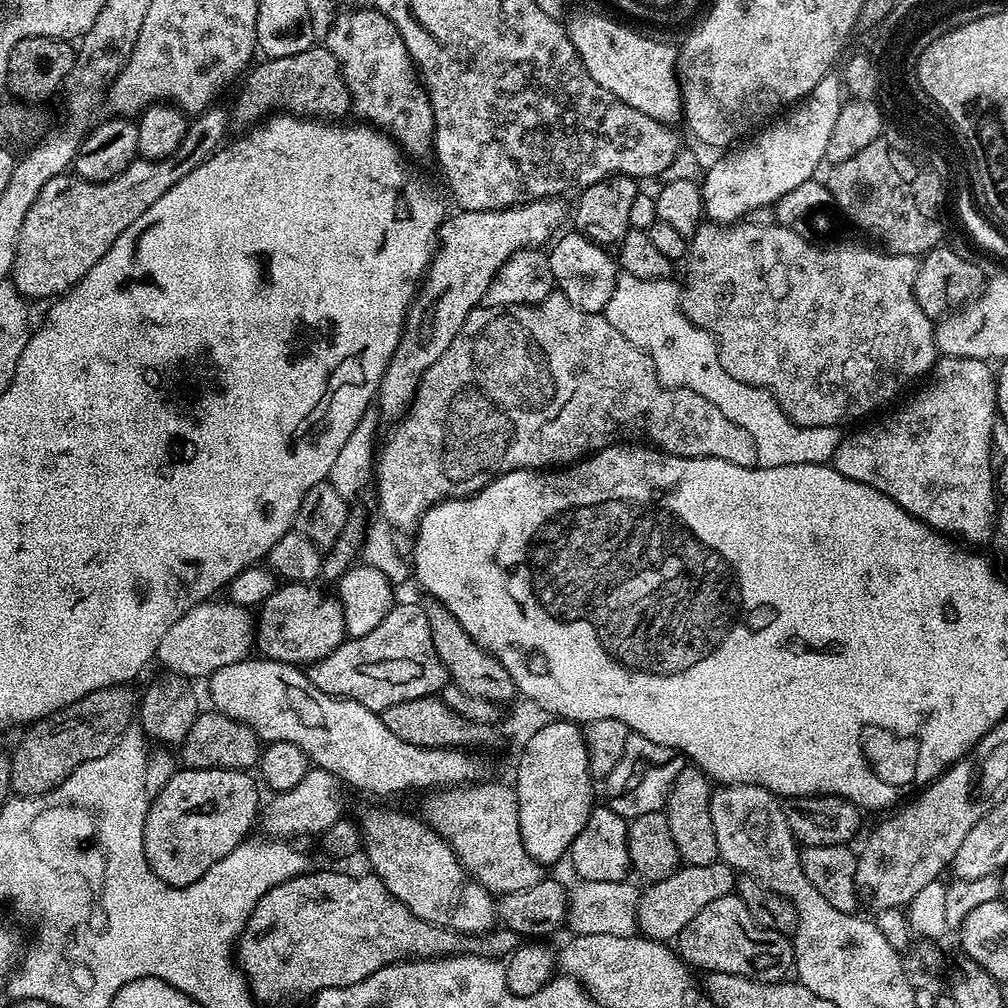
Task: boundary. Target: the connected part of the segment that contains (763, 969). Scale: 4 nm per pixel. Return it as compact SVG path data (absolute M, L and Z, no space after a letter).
M733 894L723 896L710 906L705 906L686 922L686 926L674 941L675 951L681 960L693 969L704 968L705 973L721 972L749 976L764 984L783 981L793 971L792 942L785 933L762 926L746 910L740 897Z

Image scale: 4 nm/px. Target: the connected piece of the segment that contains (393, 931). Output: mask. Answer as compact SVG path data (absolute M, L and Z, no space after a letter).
M309 870L303 876L295 876L274 886L261 898L258 906L254 906L240 933L234 956L253 996L261 1005L280 1004L291 996L311 997L324 988L354 986L386 965L398 964L402 960L431 960L434 956L465 954L504 958L518 946L516 933L503 926L483 935L470 936L426 922L398 902L375 874L367 875Z

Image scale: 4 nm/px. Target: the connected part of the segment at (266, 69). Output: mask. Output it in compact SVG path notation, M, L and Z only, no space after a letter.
M322 44L289 57L265 59L248 73L246 84L232 112L233 121L255 123L275 112L285 112L301 118L340 118L351 109L351 96L341 77L340 64Z

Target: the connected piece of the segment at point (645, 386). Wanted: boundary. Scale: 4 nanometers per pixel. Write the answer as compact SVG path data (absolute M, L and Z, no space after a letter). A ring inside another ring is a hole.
M553 294L553 295L550 295L550 296L547 296L547 298L545 298L545 300L543 300L543 302L541 302L541 303L540 303L540 304L512 304L512 305L511 305L511 306L509 306L509 308L505 308L505 309L503 309L503 308L486 308L486 307L483 307L483 306L481 306L481 307L478 307L478 308L475 308L475 309L474 309L474 311L473 311L473 312L472 312L472 313L471 313L471 314L469 314L469 316L468 316L468 317L467 317L467 318L466 318L466 322L465 322L465 323L464 323L464 325L463 325L463 326L462 326L462 330L458 330L458 334L454 334L454 342L450 342L450 346L446 346L446 354L442 354L442 358L438 358L438 362L434 362L434 366L430 366L430 370L426 370L426 374L425 374L425 375L424 375L424 376L423 376L423 377L422 377L422 378L421 378L421 380L420 380L420 385L419 385L419 386L418 386L418 390L417 390L417 391L416 391L416 396L415 396L415 398L413 398L413 400L412 400L412 405L411 405L411 406L410 406L410 407L408 407L408 410L407 410L407 412L405 412L405 413L404 413L404 415L403 415L403 417L402 417L402 419L401 419L401 420L400 420L400 421L399 421L399 423L397 423L397 424L396 424L396 425L395 425L395 427L393 427L393 428L396 428L396 429L394 429L394 430L393 430L393 432L392 432L392 437L390 437L390 438L389 438L389 440L388 440L388 441L386 441L386 442L385 442L385 444L384 444L384 445L383 445L383 443L381 443L381 444L380 444L380 445L379 445L379 448L378 448L378 455L377 455L377 456L376 456L376 457L375 457L375 460L374 460L374 488L375 488L375 484L376 484L376 496L377 496L377 498L378 498L378 499L380 499L380 512L379 512L379 515L380 515L380 516L381 516L381 517L382 517L382 519L384 519L384 520L385 520L385 521L386 521L386 523L387 523L387 524L391 524L391 525L392 525L392 527L393 527L393 529L396 529L396 530L399 530L399 531L400 531L400 532L401 532L401 533L403 533L403 532L402 532L402 531L404 531L404 532L408 532L408 531L409 531L409 532L408 532L408 533L411 533L411 532L412 532L412 531L413 531L413 529L415 529L415 528L416 528L416 527L417 527L417 525L419 525L419 523L420 523L420 519L422 519L422 517L424 517L424 513L426 513L426 512L429 512L429 510L430 510L430 509L432 509L432 507L433 507L433 506L435 506L435 505L436 505L436 504L439 504L439 503L440 503L440 501L441 501L441 500L458 500L458 499L461 499L461 498L463 498L463 497L465 497L465 496L473 496L473 495L474 495L474 493L475 493L475 492L481 492L481 491L482 491L482 489L483 489L483 488L484 488L484 487L485 487L485 486L486 486L486 485L487 485L487 484L489 484L489 483L490 483L490 482L494 482L494 481L495 481L495 480L497 480L497 479L498 479L498 478L499 478L499 476L505 476L505 474L506 474L506 473L508 473L508 472L516 472L516 471L518 471L518 469L520 469L520 468L527 468L527 469L529 469L529 470L548 470L548 469L551 469L551 468L552 468L552 467L553 467L553 466L571 466L571 465L573 465L573 464L575 464L575 463L577 463L577 462L579 462L579 461L581 461L581 460L583 460L583 459L585 459L585 458L587 458L587 457L589 457L589 456L591 456L591 455L592 455L592 453L594 453L594 452L600 452L600 451L602 451L602 449L603 449L603 448L608 448L608 447L609 447L609 446L610 446L610 445L612 445L612 444L618 444L618 443L621 443L621 442L627 442L627 443L629 443L629 444L643 444L643 445L645 445L645 446L647 446L647 447L649 447L649 448L655 448L655 449L657 449L657 450L659 450L659 451L662 451L662 452L664 452L664 453L665 453L665 454L667 454L667 456L681 456L681 457L682 457L682 458L718 458L718 459L719 459L719 460L725 460L725 461L726 461L726 462L730 462L730 463L731 463L731 464L733 464L733 465L734 465L734 466L742 466L742 467L743 467L743 468L755 468L755 467L757 467L757 465L758 465L758 446L754 446L754 438L750 438L750 434L749 434L749 433L748 433L748 431L746 431L746 430L742 430L742 426L738 426L738 425L737 425L737 424L735 424L735 423L734 423L734 422L730 422L730 418L726 418L726 414L722 414L722 410L718 410L718 406L714 406L714 402L706 402L706 398L702 398L702 394L694 394L694 390L690 390L690 389L689 389L689 388L666 388L666 387L664 387L664 383L662 383L662 381L660 381L660 379L659 379L659 378L658 378L658 374L657 374L657 373L656 373L656 367L655 367L655 366L654 366L654 362L653 362L653 361L652 361L652 360L651 360L651 359L650 359L650 358L649 358L649 357L648 357L648 356L647 356L647 354L646 354L646 353L645 353L645 352L644 352L644 351L642 351L642 350L641 350L641 348L639 348L639 347L638 347L638 346L634 346L634 342L630 342L630 341L629 341L629 340L627 340L627 339L626 339L626 337L624 337L624 336L623 336L623 335L622 335L622 334L618 334L618 330L614 330L614 326L610 326L610 322L609 322L609 321L608 321L608 320L607 320L607 319L606 319L606 318L605 318L605 317L604 317L604 316L603 316L603 315L602 315L602 314L601 314L601 313L599 313L599 312L587 312L587 311L586 311L586 310L578 310L578 306L574 306L574 305L573 305L573 304L572 304L572 303L570 303L570 302L569 302L569 300L567 300L567 299L566 299L566 298L565 298L565 297L564 297L564 296L561 296L561 295L559 295L559 294ZM552 320L554 320L554 324L558 324L558 334L556 334L556 340L554 340L554 336L550 336L550 338L548 338L548 336L546 336L546 334L550 334L550 332L548 332L548 328L550 328L550 326L548 326L548 324L550 324L550 322L552 322ZM548 340L554 340L554 344L558 344L558 346L554 346L554 344L552 344L552 346L548 346Z

